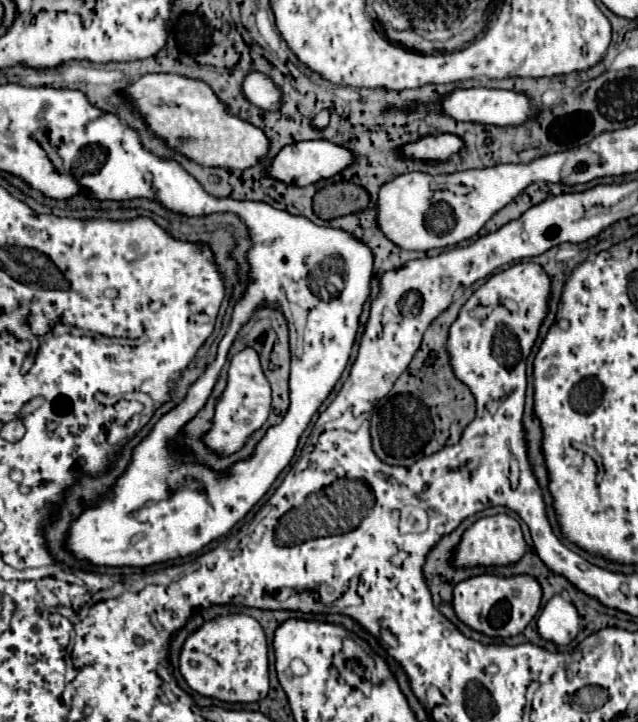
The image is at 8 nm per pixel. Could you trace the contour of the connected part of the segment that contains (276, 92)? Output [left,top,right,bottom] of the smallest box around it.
[243,72,281,112]

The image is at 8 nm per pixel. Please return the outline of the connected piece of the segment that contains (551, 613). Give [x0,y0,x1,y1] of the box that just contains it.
[537,596,579,646]

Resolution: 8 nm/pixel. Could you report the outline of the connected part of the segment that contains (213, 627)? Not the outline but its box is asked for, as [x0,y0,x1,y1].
[179,614,269,704]

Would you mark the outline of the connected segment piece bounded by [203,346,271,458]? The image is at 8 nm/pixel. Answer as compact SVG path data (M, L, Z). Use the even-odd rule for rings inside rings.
M247 346L241 352L237 352L229 362L227 386L215 402L213 426L209 432L205 432L203 442L219 458L231 456L239 452L245 446L245 442L253 436L253 432L257 432L267 422L269 412L271 412L271 384L261 370L259 354Z

